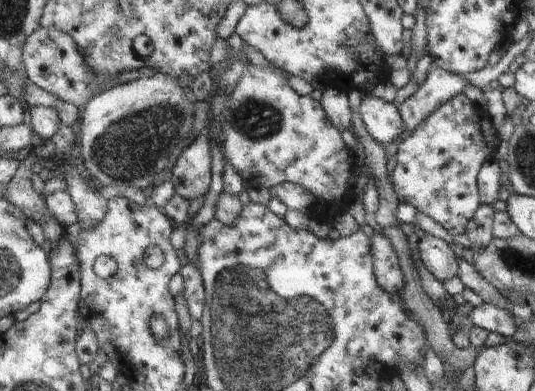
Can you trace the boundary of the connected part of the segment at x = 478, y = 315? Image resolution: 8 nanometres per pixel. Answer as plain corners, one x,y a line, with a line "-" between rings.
482,303
470,311
472,325
485,329
487,332
498,333
502,337
511,336
515,332
515,321
506,310
495,305

